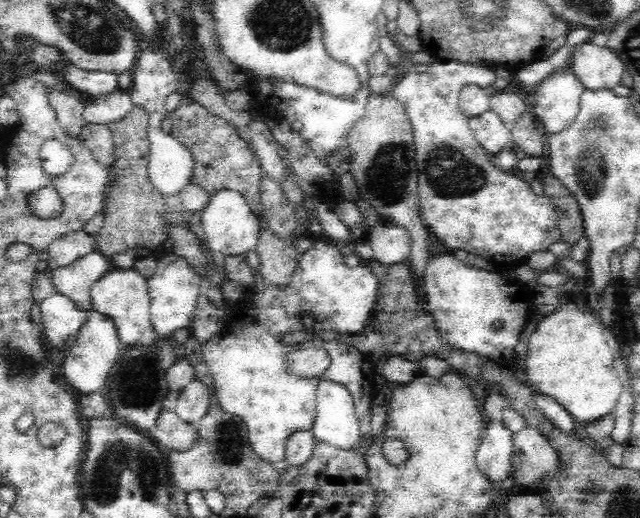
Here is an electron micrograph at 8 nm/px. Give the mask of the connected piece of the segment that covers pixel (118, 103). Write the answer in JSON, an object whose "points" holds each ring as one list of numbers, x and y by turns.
{"points":[[118,89,106,97,100,99,90,99,90,103,84,107,82,119,86,125,104,125,106,121,116,121,130,113,134,107,132,103,132,93,126,89]]}

